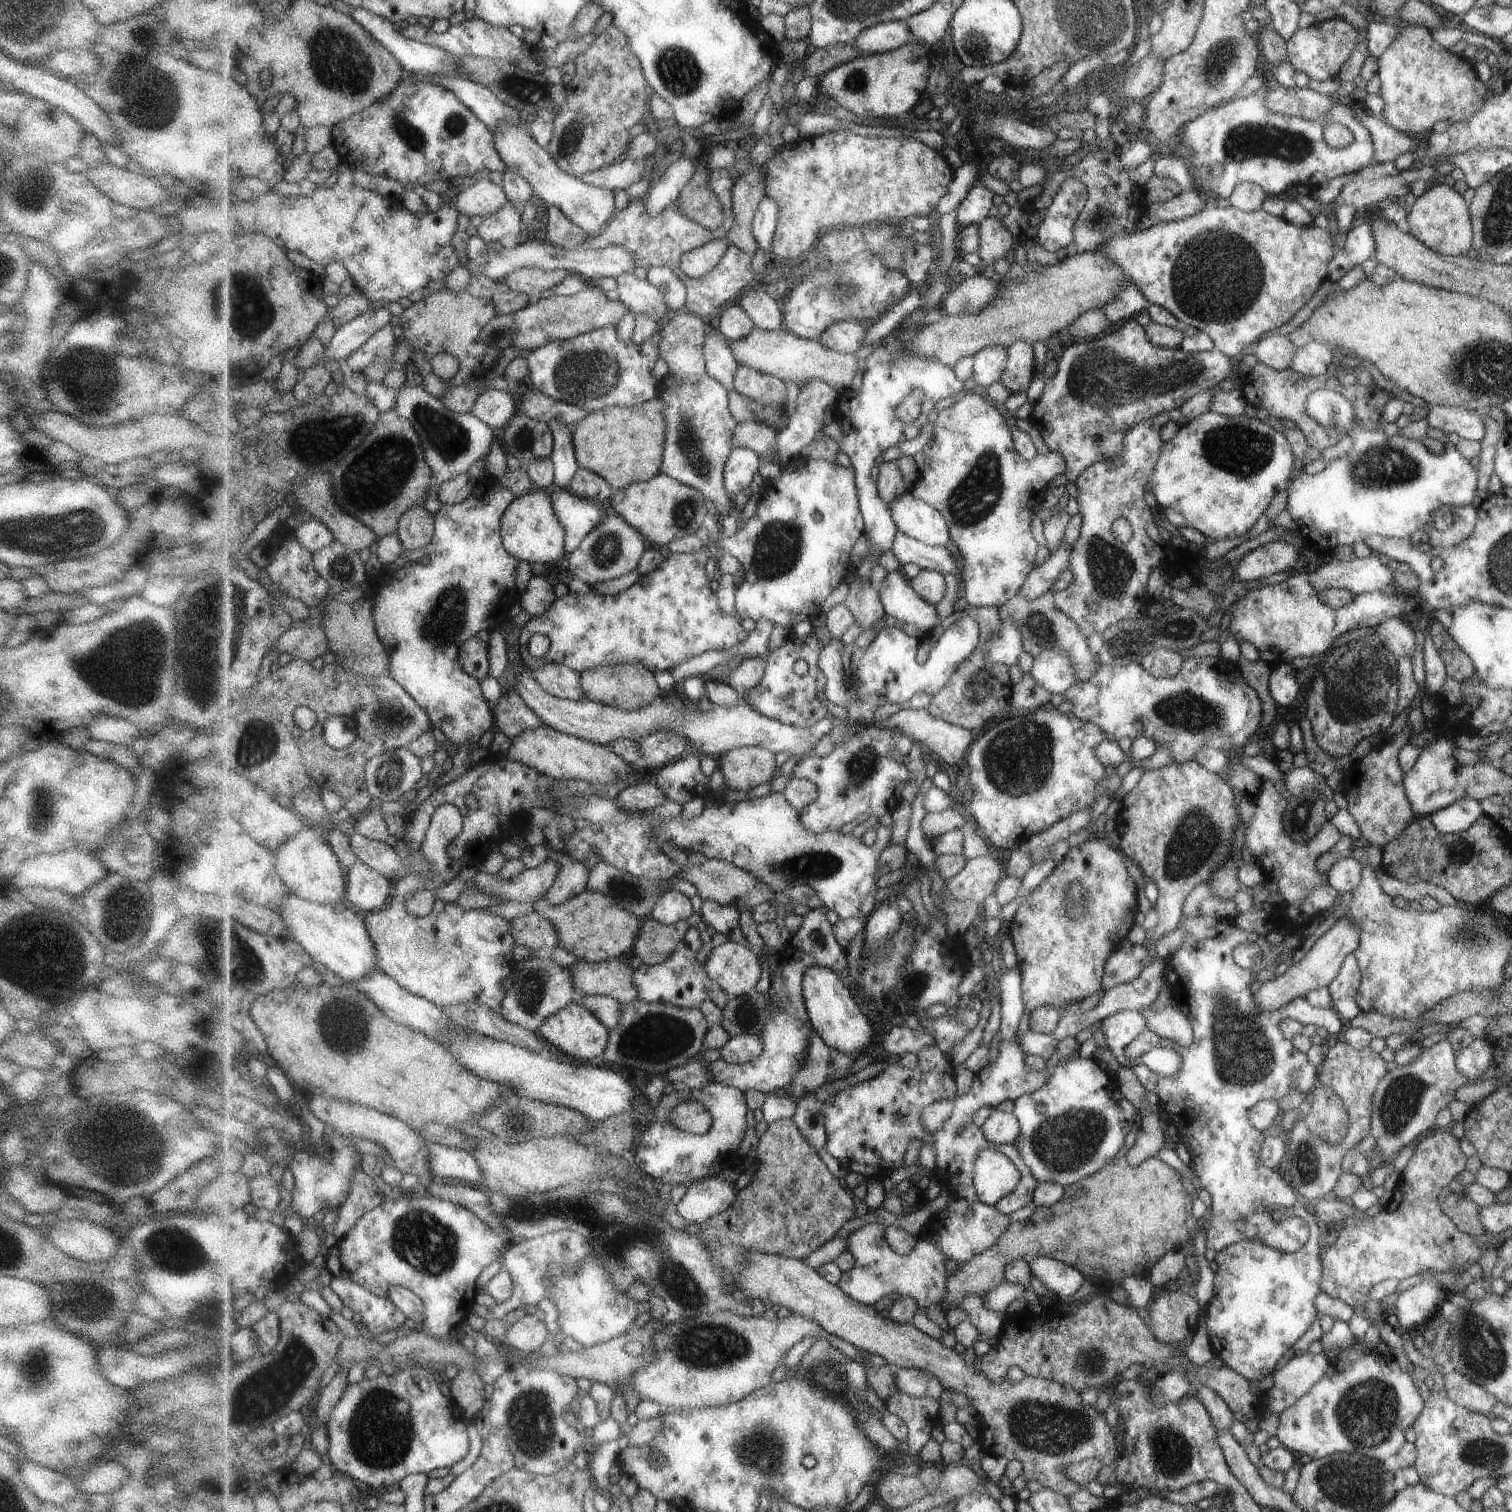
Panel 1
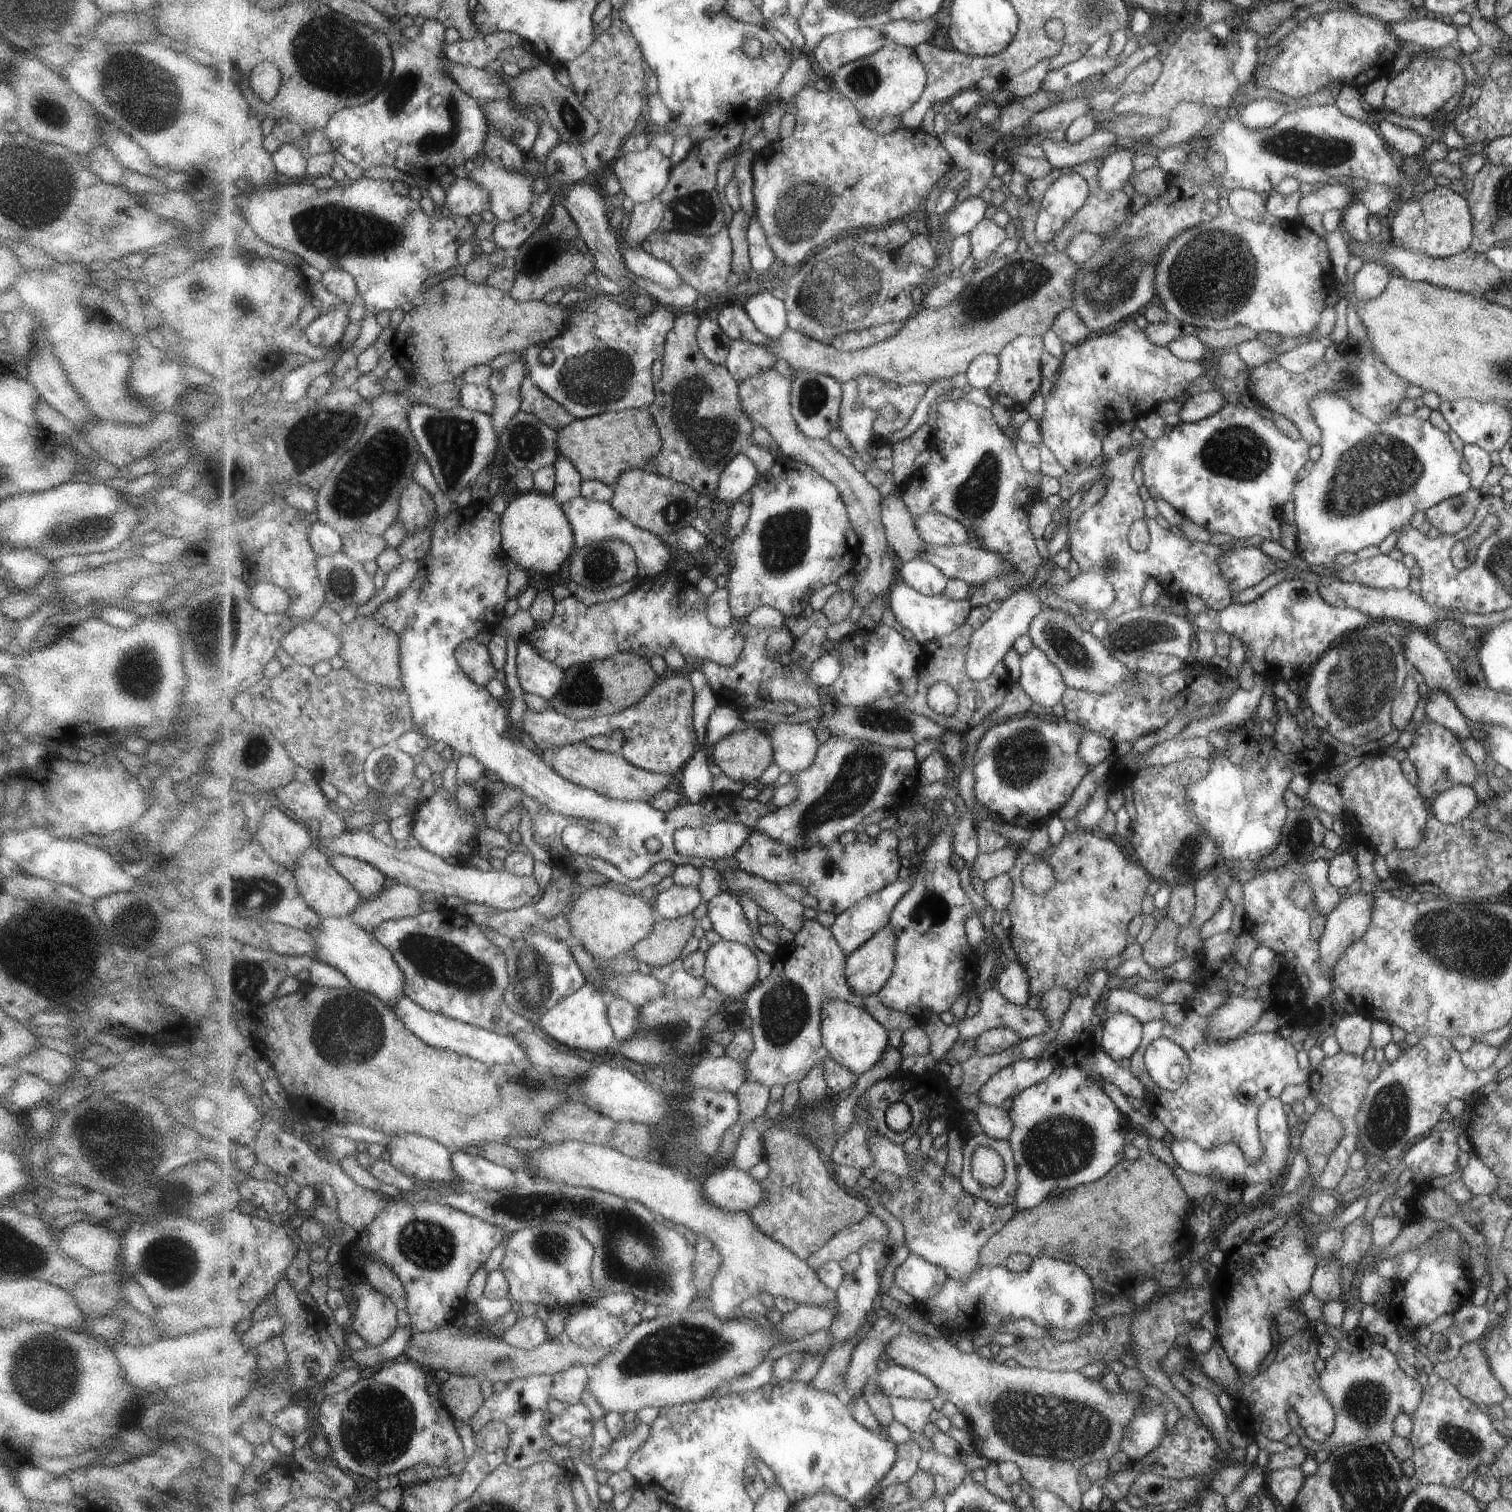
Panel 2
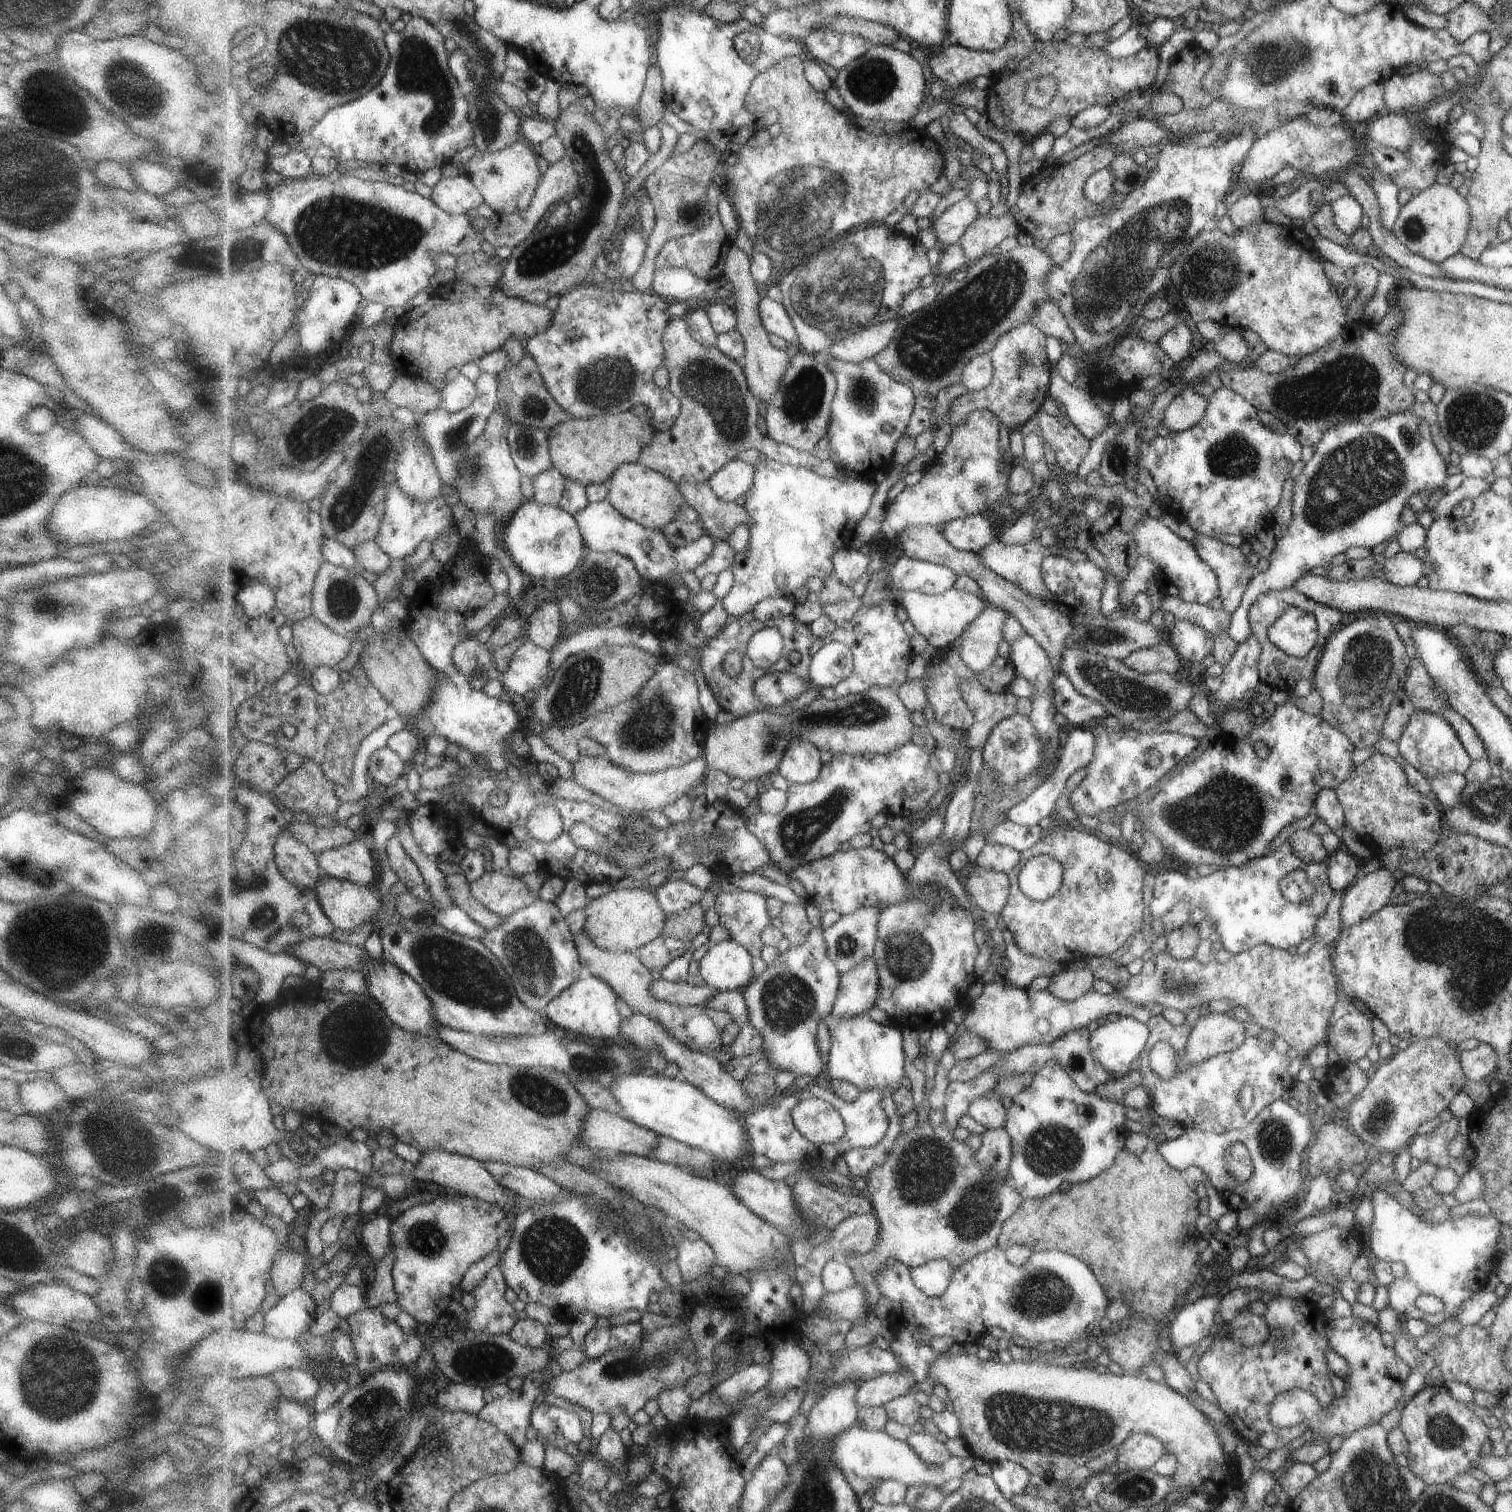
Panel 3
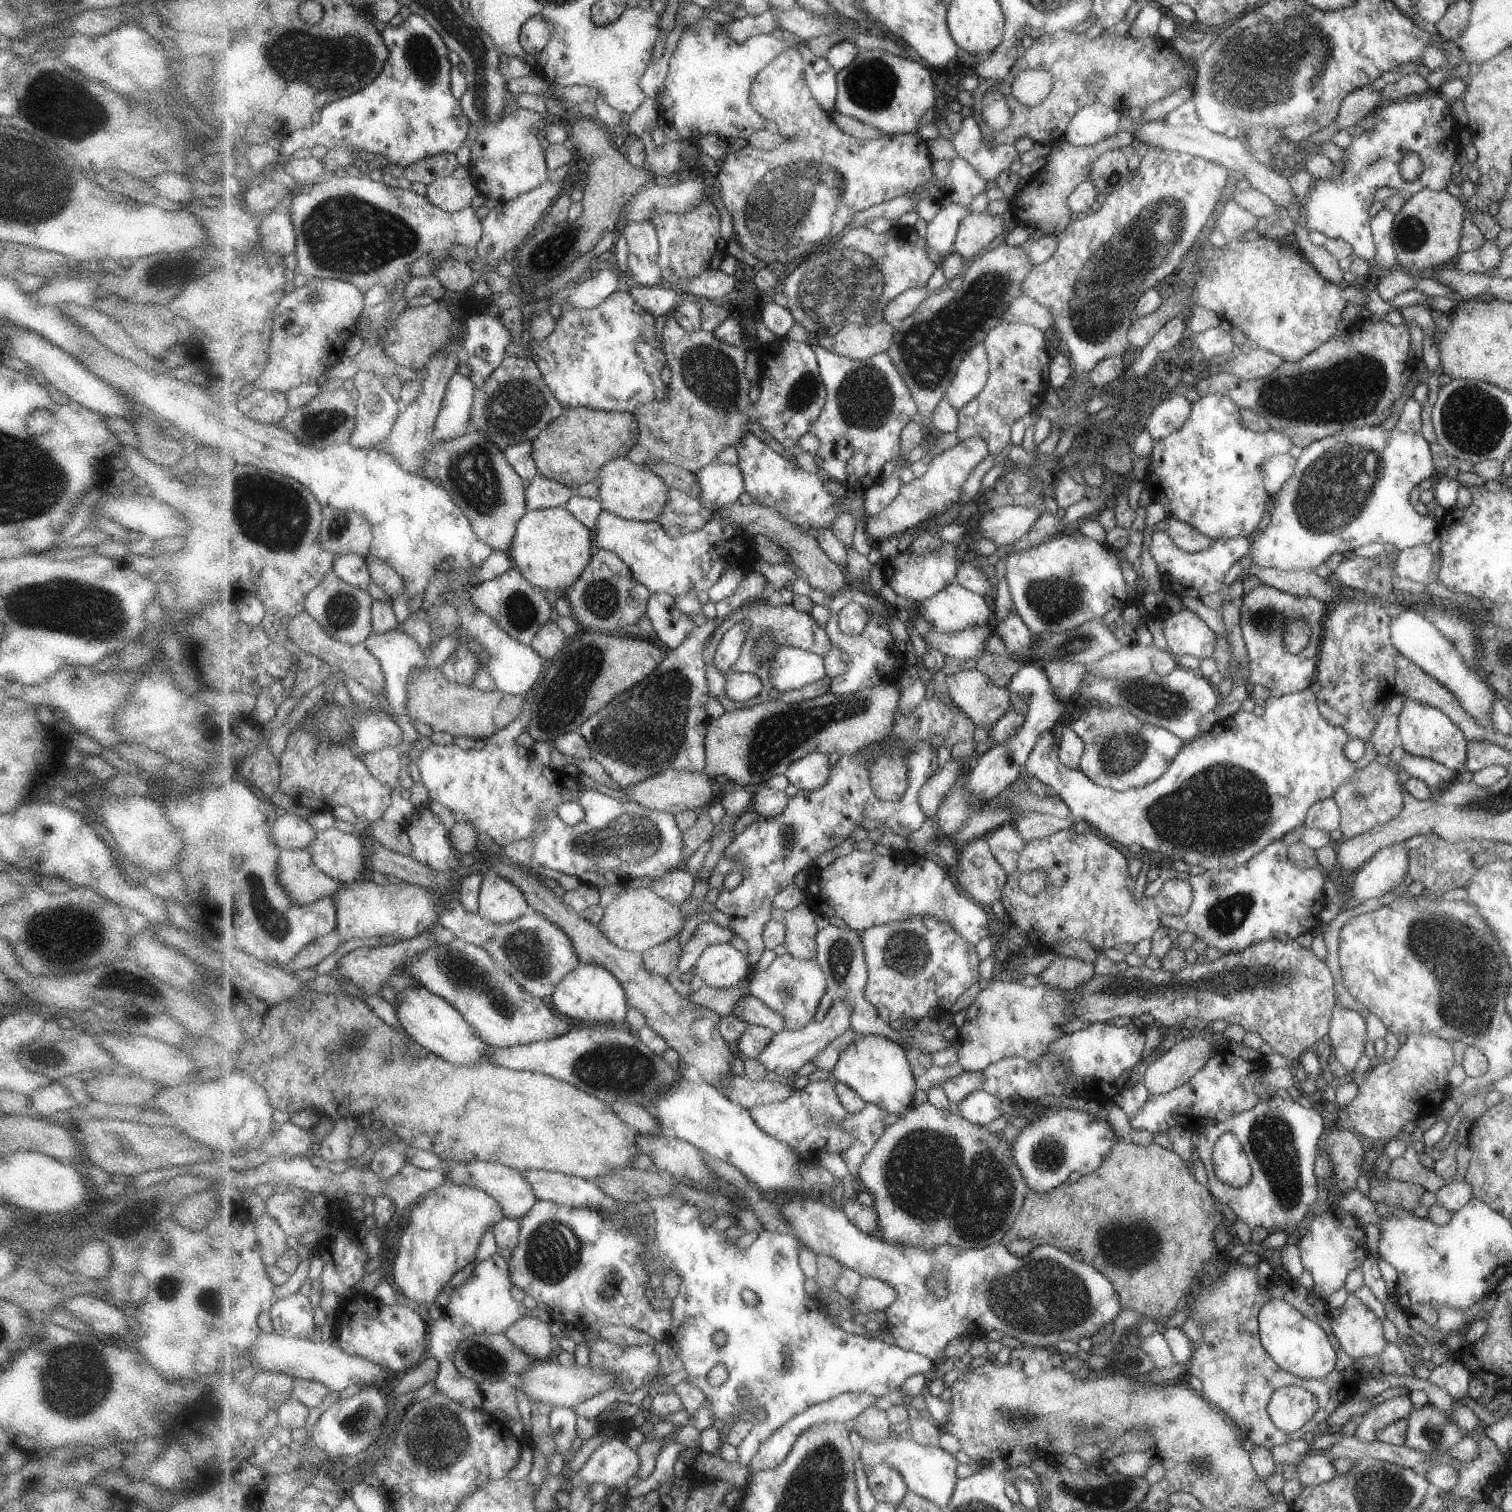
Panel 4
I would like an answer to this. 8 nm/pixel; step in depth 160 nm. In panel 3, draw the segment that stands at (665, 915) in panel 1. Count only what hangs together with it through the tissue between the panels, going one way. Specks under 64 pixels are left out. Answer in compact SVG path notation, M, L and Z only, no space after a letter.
M685 879L666 881L659 888L655 889L658 901L667 915L681 912L690 906L698 904L705 896L705 891L693 886Z

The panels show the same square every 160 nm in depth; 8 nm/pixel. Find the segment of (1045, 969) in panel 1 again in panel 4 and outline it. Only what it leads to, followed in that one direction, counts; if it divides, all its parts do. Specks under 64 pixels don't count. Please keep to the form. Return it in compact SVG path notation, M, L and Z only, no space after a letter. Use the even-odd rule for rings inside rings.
M1073 829L1060 830L1027 844L1018 860L1018 869L1008 876L1001 902L1004 912L1012 918L1012 924L1026 934L1029 946L1035 950L1051 949L1059 942L1064 943L1070 938L1087 941L1098 948L1100 953L1102 950L1121 946L1123 942L1135 945L1139 940L1149 939L1157 932L1160 916L1167 915L1169 910L1169 902L1165 904L1157 902L1156 906L1151 901L1145 918L1141 902L1133 898L1133 878L1127 876L1127 860L1123 858L1123 852L1119 852L1115 846L1103 840L1096 830L1082 834L1075 834ZM1034 870L1044 870L1048 874L1049 884L1043 892L1030 895L1020 887L1020 878L1023 874Z

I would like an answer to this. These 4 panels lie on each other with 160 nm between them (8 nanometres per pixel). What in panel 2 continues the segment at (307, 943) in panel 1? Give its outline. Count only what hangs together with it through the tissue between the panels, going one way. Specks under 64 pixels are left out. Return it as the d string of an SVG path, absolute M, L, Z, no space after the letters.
M351 916L343 918L323 918L321 930L317 935L317 954L314 959L329 964L343 972L352 986L377 996L388 1007L394 1007L405 992L405 974L395 960L395 956L374 935L351 920Z

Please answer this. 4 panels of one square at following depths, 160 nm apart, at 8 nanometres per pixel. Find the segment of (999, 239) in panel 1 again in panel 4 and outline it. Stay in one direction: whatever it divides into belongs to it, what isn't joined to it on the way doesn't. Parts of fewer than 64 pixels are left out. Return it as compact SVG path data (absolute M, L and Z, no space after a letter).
M986 212L971 213L961 222L953 248L969 263L990 248L997 237L1013 232L1017 225L1017 219L1008 221Z

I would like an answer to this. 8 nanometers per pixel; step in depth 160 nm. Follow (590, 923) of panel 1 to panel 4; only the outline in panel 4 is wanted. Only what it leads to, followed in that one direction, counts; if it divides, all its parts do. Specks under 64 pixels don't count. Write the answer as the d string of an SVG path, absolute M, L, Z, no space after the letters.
M638 887L626 889L607 905L598 927L613 944L643 954L646 950L678 936L686 920L679 905L661 898L651 887Z

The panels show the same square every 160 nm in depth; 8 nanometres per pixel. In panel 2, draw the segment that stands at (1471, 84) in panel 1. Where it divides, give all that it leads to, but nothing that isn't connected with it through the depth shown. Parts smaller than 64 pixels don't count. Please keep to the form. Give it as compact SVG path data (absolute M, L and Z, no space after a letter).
M1427 58L1425 62L1413 62L1395 78L1388 80L1384 91L1383 111L1393 112L1402 117L1429 118L1432 113L1443 107L1454 92L1463 88L1465 82L1462 68L1458 62L1445 58Z

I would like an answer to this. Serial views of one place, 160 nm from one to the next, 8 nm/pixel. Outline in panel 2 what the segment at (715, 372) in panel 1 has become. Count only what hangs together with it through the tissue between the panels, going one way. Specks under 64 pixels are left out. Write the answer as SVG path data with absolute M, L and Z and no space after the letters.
M705 313L698 329L698 342L703 354L715 364L725 365L732 339L721 329L719 322Z

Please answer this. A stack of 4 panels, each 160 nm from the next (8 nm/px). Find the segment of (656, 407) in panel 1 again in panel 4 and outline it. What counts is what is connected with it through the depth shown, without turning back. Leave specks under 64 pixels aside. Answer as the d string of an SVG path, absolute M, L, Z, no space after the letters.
M577 407L565 409L562 416L556 418L534 440L534 459L539 467L539 473L551 480L560 482L574 490L581 485L591 483L599 478L603 466L619 457L626 457L631 449L638 444L640 426L635 413L619 411L601 411L591 407Z

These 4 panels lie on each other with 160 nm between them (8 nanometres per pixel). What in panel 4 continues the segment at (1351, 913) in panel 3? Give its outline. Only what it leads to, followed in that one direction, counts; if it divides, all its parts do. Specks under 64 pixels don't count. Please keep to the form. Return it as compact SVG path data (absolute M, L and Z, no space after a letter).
M1393 843L1372 854L1355 870L1349 887L1349 904L1354 906L1369 898L1379 898L1399 885L1406 873L1406 852L1401 843Z

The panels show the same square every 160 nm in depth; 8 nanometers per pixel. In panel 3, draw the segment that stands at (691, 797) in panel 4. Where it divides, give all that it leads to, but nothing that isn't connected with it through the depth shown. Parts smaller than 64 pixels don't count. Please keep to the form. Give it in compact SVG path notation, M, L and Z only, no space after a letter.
M704 752L685 766L658 771L657 773L636 773L635 771L630 771L615 764L606 755L600 757L579 755L578 761L571 764L571 779L604 800L636 813L657 809L663 811L667 805L678 801L682 796L696 796L701 793L704 776L709 768Z

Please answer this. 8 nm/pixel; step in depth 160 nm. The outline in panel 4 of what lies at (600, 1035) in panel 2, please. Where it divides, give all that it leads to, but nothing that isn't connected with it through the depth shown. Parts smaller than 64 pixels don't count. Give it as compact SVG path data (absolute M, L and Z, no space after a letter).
M580 964L572 970L561 982L551 996L551 1003L559 1014L577 1018L582 1022L623 1022L629 1012L625 989L619 979L604 966L598 964Z

